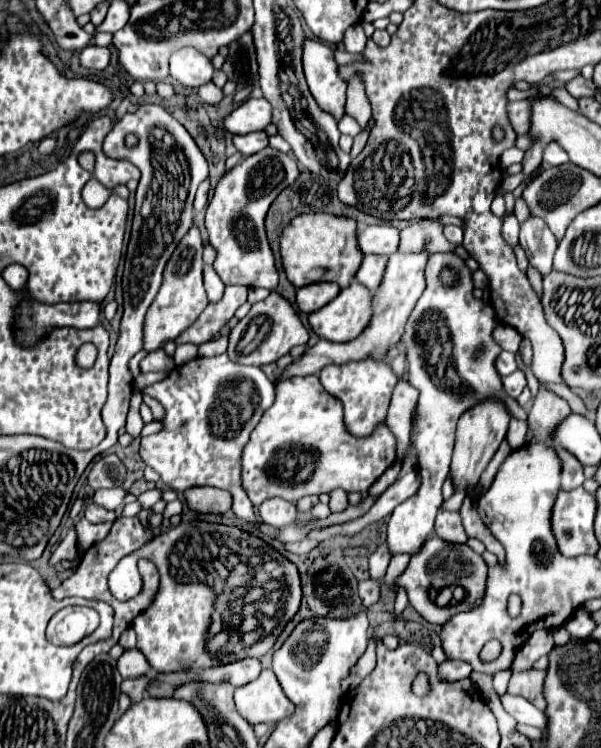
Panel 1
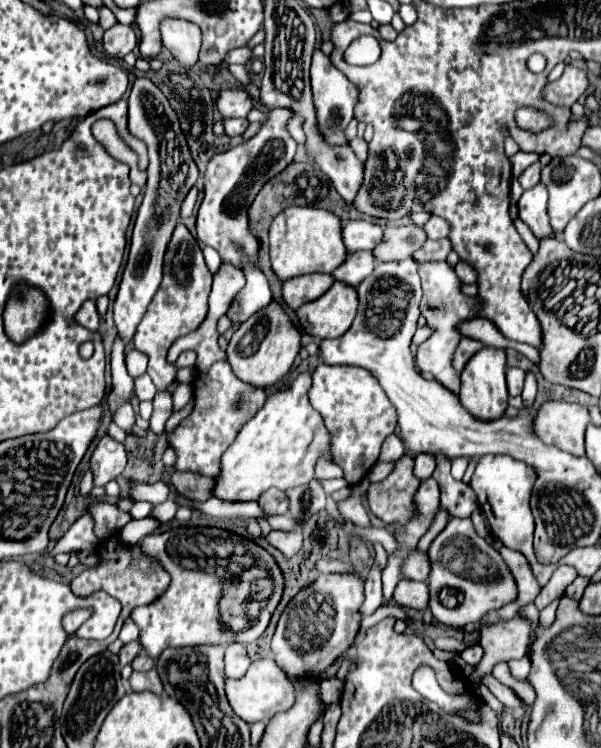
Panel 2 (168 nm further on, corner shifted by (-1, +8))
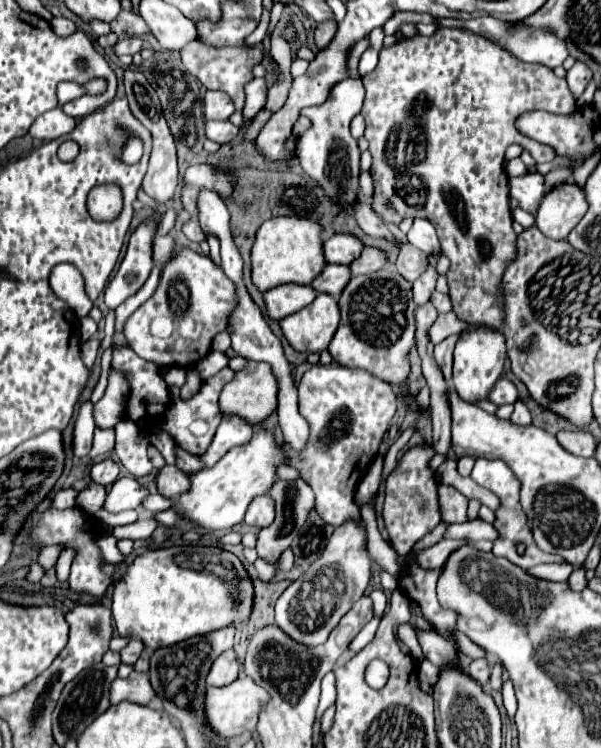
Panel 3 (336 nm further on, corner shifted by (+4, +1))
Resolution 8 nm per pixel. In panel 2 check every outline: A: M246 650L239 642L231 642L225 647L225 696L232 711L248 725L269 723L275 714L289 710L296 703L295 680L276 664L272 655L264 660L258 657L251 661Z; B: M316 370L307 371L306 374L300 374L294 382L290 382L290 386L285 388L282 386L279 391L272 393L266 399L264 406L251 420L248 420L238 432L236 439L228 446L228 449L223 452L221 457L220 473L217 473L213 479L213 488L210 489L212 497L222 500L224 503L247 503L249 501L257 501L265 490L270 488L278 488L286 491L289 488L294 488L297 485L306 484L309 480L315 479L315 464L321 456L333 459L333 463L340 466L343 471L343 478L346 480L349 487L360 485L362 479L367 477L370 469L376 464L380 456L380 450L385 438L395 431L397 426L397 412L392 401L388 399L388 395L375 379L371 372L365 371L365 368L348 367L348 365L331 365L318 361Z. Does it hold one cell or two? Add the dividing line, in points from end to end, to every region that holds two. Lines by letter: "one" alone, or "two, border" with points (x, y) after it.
A: two, border (251, 661), (241, 676), (237, 678), (225, 677)
B: two, border (310, 371), (307, 397), (328, 432), (330, 457)

